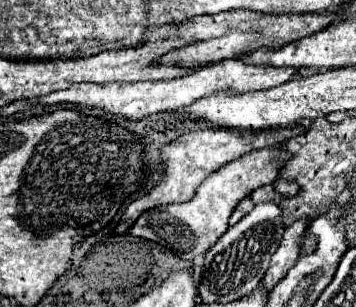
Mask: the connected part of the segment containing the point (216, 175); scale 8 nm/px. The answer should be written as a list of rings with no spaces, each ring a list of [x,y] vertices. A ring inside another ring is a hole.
[[[265,147],[265,149],[251,151],[249,155],[243,155],[233,163],[223,165],[201,183],[201,187],[197,189],[191,201],[161,205],[141,213],[141,217],[133,223],[129,233],[135,237],[145,237],[149,241],[155,241],[179,255],[183,253],[189,253],[193,257],[203,255],[227,231],[227,221],[235,205],[243,197],[251,195],[257,187],[275,181],[277,167],[273,167],[273,155],[277,155],[277,151]]]

